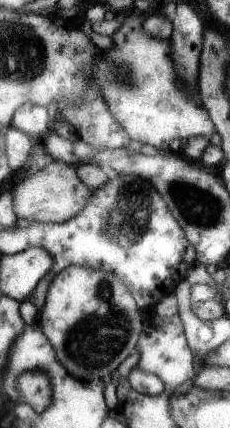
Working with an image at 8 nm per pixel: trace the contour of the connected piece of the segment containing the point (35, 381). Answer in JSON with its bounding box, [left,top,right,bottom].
[19,370,55,412]

